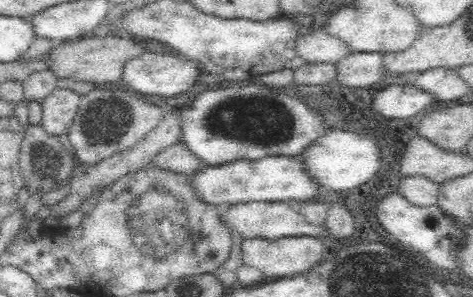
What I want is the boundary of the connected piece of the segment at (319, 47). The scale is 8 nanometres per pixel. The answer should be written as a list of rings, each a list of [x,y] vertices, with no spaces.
[[[322,27],[310,34],[300,34],[294,40],[294,53],[310,64],[329,62],[334,65],[344,54],[351,52],[338,38],[326,34]]]

